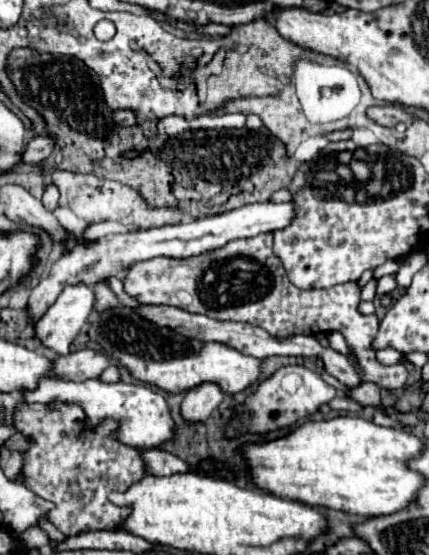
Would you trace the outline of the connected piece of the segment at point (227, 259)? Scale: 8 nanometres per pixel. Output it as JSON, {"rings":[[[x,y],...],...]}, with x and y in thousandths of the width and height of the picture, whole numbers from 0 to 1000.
{"rings":[[[601,422],[587,429],[536,432],[517,447],[485,450],[476,458],[424,465],[424,468],[415,468],[415,465],[354,465],[340,472],[322,472],[298,486],[298,497],[289,505],[289,523],[331,548],[410,551],[410,555],[424,555],[434,562],[476,566],[476,569],[513,577],[513,580],[536,580],[536,577],[541,580],[578,580],[578,584],[615,591],[620,598],[639,602],[643,609],[667,609],[667,605],[685,605],[685,602],[737,605],[737,602],[788,595],[802,602],[811,627],[821,631],[816,652],[844,685],[876,688],[895,703],[932,703],[946,695],[946,685],[951,685],[951,667],[937,652],[928,652],[918,659],[895,659],[876,649],[876,631],[867,627],[867,620],[872,620],[876,602],[881,602],[881,573],[876,573],[876,566],[844,569],[830,559],[839,548],[839,526],[844,526],[834,508],[825,505],[825,508],[788,512],[788,515],[774,515],[760,523],[699,523],[699,519],[681,515],[676,505],[667,501],[667,490],[662,490],[653,465],[634,454],[634,422]]]}

